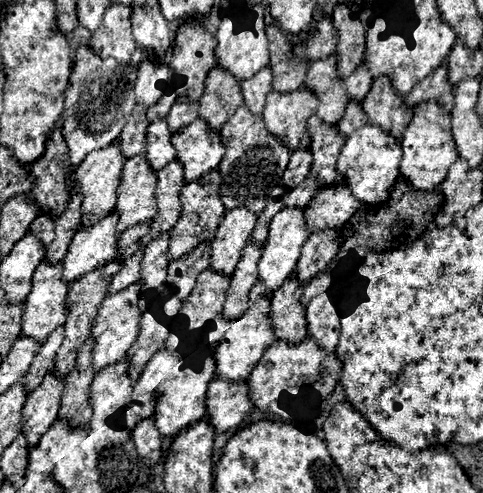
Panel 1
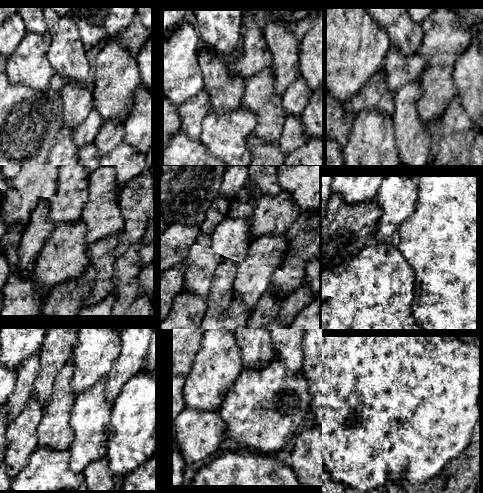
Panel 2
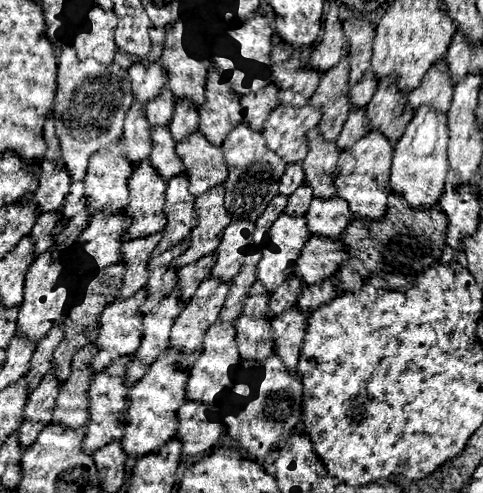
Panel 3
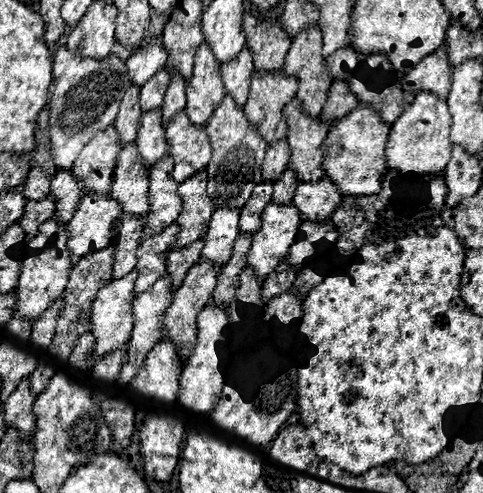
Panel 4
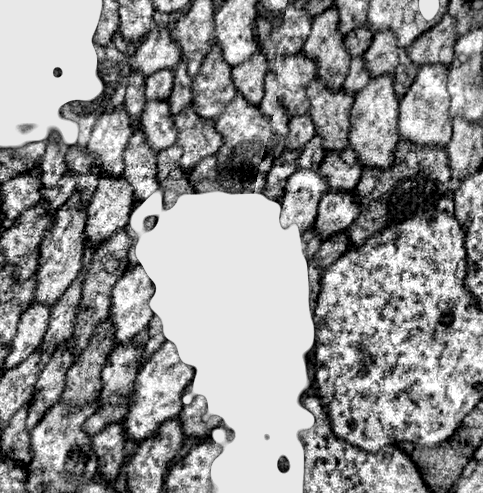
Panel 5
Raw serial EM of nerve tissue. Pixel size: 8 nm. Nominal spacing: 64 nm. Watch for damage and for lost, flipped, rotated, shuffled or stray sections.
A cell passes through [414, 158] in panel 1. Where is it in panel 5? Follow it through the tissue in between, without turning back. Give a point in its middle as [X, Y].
[424, 111]

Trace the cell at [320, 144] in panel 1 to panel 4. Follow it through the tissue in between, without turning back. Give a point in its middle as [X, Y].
[305, 136]

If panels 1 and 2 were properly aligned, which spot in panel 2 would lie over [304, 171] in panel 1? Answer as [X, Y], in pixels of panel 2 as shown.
[238, 187]

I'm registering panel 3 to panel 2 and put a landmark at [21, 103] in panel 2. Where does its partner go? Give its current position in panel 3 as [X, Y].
[87, 84]

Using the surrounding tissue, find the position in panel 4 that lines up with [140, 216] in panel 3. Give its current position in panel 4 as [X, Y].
[118, 208]

